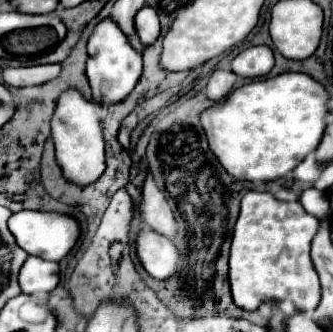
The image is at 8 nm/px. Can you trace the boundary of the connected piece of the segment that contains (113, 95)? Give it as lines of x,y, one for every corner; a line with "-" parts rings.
110,18
102,20
94,28
94,32
88,40
88,54
90,54
90,58
88,58
86,74
88,74
90,88
92,88
92,98
104,106
122,102
134,90
134,86
140,80
142,56
128,44
122,30

